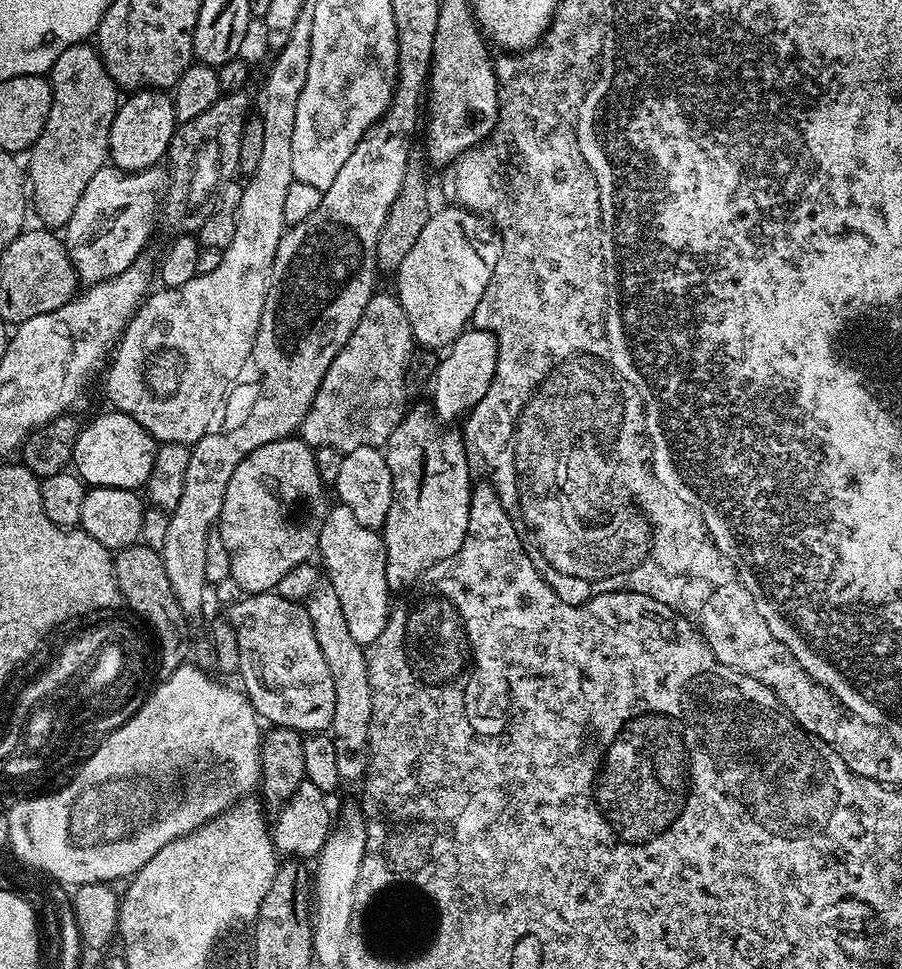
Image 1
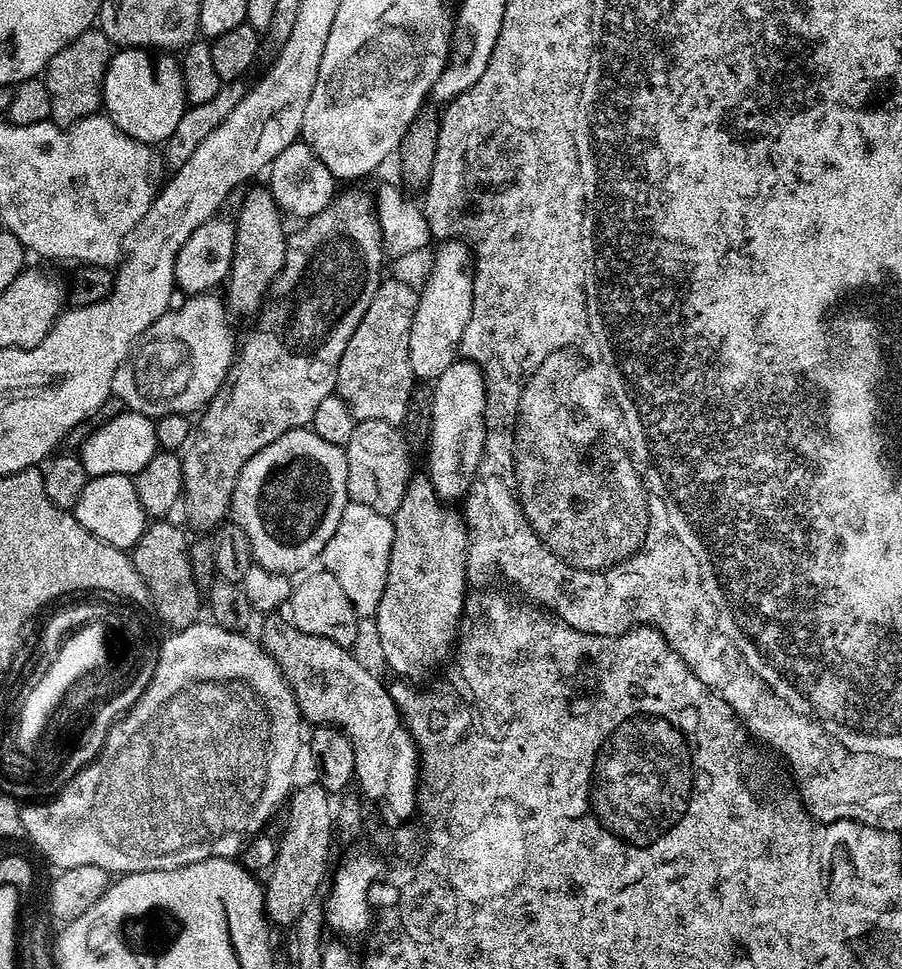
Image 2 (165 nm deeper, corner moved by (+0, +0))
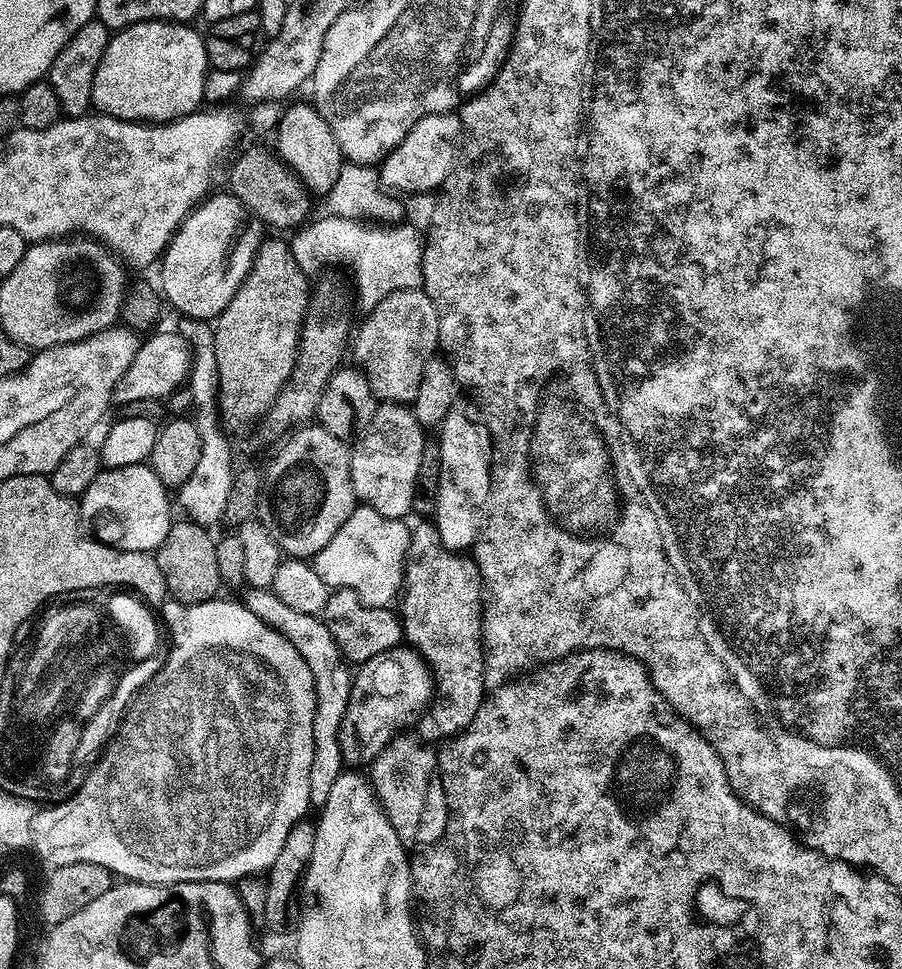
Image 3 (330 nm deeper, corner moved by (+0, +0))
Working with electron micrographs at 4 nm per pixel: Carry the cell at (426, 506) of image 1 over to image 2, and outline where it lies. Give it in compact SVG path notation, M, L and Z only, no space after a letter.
M413 475L406 486L406 494L402 494L402 503L391 517L394 546L390 550L386 590L382 590L382 602L378 602L374 623L376 636L380 639L380 652L389 670L396 675L393 677L406 682L424 682L436 667L439 669L449 659L460 630L464 598L470 588L468 528L464 524L463 515L452 508L455 507L440 499L427 475Z

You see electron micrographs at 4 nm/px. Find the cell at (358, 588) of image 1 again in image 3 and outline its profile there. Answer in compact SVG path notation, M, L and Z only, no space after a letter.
M357 506L348 515L346 522L342 522L342 526L334 534L334 538L330 538L330 542L326 542L326 546L322 546L316 552L311 566L318 574L318 578L322 578L322 582L328 584L329 589L349 588L357 592L358 598L366 607L387 608L393 603L391 600L395 596L397 599L401 595L404 587L404 560L408 556L410 535L409 525L406 526L404 523L403 519L386 518L373 508Z

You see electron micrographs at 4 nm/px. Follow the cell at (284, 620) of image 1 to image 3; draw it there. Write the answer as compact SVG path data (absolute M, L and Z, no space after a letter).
M412 735L395 736L370 764L370 782L386 818L390 818L390 826L394 826L394 834L398 834L405 846L412 846L424 824L424 815L428 812L428 791L432 784L434 788L438 776L437 753L431 752L418 737Z

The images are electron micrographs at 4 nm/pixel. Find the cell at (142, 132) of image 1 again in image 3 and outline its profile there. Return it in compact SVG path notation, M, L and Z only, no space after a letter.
M147 20L138 22L134 26L126 26L113 31L108 37L106 54L102 54L102 62L98 62L98 70L94 74L94 86L92 87L92 108L97 113L113 116L119 120L130 120L133 122L151 122L154 124L166 124L169 120L180 120L183 116L188 116L191 112L197 111L203 101L203 84L206 82L207 74L210 69L204 36L196 33L192 29L193 25L188 22L177 22L174 20Z

